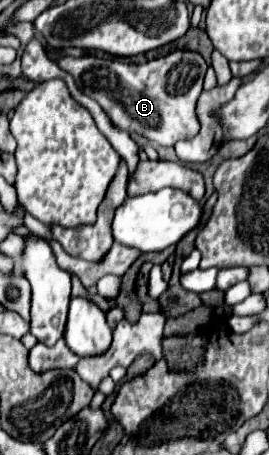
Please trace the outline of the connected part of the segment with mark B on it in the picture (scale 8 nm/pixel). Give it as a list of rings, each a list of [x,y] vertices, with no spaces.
[[[176,50],[144,64],[124,64],[96,56],[68,56],[58,60],[58,66],[70,72],[78,88],[86,96],[96,98],[112,122],[126,132],[138,132],[160,146],[174,146],[178,140],[188,140],[198,134],[194,108],[208,68],[206,60],[198,52]]]

